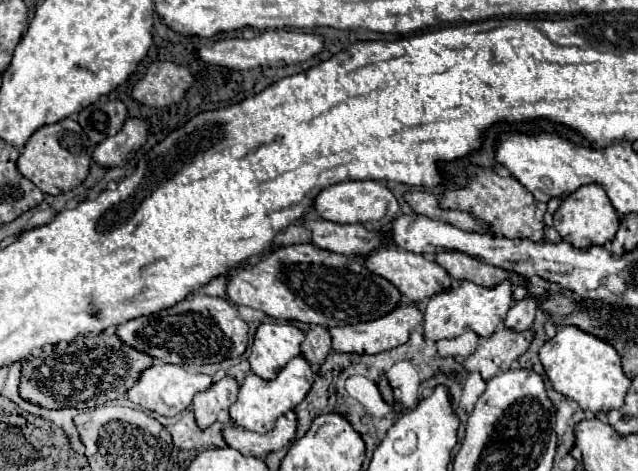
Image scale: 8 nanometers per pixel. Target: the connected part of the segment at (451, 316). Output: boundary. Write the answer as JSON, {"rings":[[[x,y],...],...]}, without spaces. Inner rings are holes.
{"rings":[[[467,279],[457,281],[457,285],[443,289],[429,299],[425,315],[423,315],[425,337],[431,341],[439,341],[445,337],[447,339],[457,337],[457,335],[465,333],[467,329],[477,331],[479,337],[487,337],[487,335],[495,333],[497,327],[503,325],[505,315],[511,305],[513,305],[513,283],[509,279],[503,279],[495,287],[483,287],[483,285],[477,285]]]}

